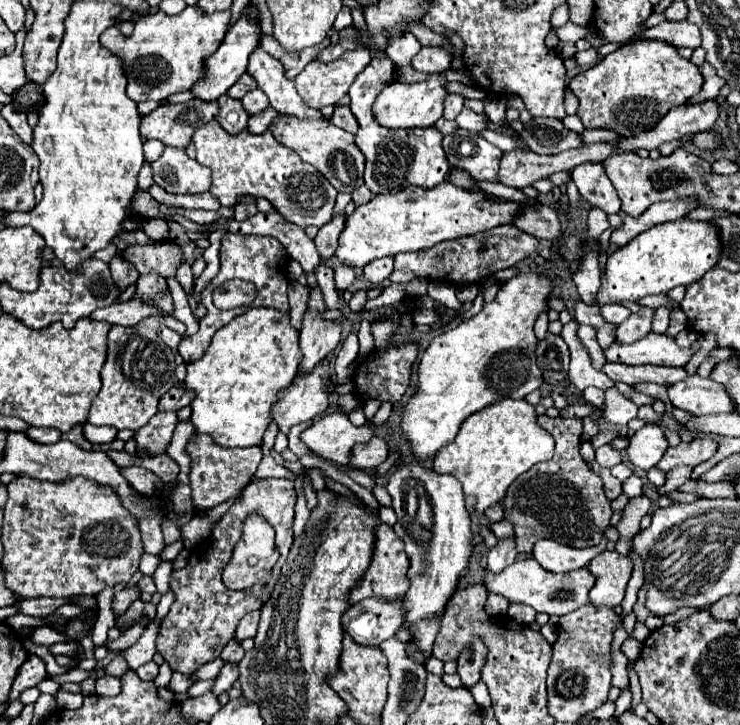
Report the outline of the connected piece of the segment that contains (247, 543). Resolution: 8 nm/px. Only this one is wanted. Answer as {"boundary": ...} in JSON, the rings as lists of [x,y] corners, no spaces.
{"boundary":[[[248,515],[242,523],[242,539],[234,547],[233,555],[222,573],[222,581],[228,589],[246,589],[264,579],[264,575],[276,565],[278,557],[280,553],[276,551],[274,529],[270,523],[266,523],[266,519],[260,515]]]}

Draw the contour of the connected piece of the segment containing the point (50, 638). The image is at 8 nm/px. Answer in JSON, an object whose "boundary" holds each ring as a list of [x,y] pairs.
{"boundary":[[[42,625],[35,629],[31,641],[36,645],[51,646],[58,642],[69,642],[70,640],[66,634]]]}

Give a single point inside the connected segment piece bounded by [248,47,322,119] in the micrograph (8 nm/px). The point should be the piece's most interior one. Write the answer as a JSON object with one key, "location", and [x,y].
{"location":[269,73]}

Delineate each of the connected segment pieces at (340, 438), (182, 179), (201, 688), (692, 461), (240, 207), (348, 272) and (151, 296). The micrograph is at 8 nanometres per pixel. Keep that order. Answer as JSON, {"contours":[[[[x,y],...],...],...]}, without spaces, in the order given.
{"contours":[[[[334,411],[316,419],[300,437],[314,455],[346,467],[350,463],[352,447],[358,441],[370,441],[374,429],[368,425],[356,427],[350,423],[348,415]]],[[[166,147],[162,157],[152,163],[154,181],[168,193],[194,195],[210,189],[210,169],[190,159],[186,151]]],[[[204,679],[204,681],[196,681],[192,687],[190,687],[190,697],[198,697],[198,695],[202,695],[202,693],[206,693],[206,691],[210,691],[214,687],[214,679]]],[[[696,437],[692,443],[680,443],[676,447],[666,449],[664,457],[660,459],[660,463],[656,467],[662,469],[664,473],[668,473],[670,469],[674,469],[678,465],[696,467],[696,465],[708,461],[710,457],[714,457],[716,451],[718,451],[718,441],[716,439]]],[[[238,203],[238,205],[236,205],[236,215],[234,215],[234,219],[236,219],[236,221],[244,221],[244,219],[248,219],[250,215],[256,215],[256,213],[258,213],[258,209],[256,209],[254,203]]],[[[338,265],[334,269],[334,281],[336,281],[336,287],[340,291],[346,291],[354,283],[354,277],[356,277],[354,275],[354,269],[348,267],[348,265]]],[[[154,271],[140,275],[136,281],[136,293],[142,295],[146,301],[154,301],[156,307],[160,307],[166,313],[172,313],[174,305],[172,305],[172,297],[166,293],[168,285],[166,279],[162,279],[162,275],[154,275]]]]}

